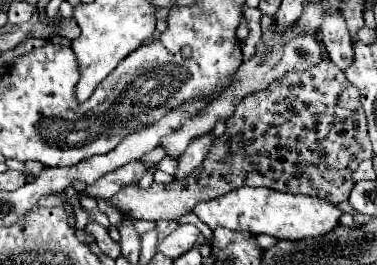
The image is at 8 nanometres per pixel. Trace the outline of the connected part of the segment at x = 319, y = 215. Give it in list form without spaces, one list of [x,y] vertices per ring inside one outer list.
[[[243,186],[241,190],[231,190],[229,194],[199,202],[191,210],[201,222],[205,222],[211,230],[217,226],[235,230],[235,232],[251,232],[251,234],[269,234],[277,240],[301,240],[301,238],[315,238],[327,234],[339,224],[341,210],[329,202],[321,202],[319,198],[305,196],[305,194],[289,194],[279,192],[273,188],[249,188]]]

